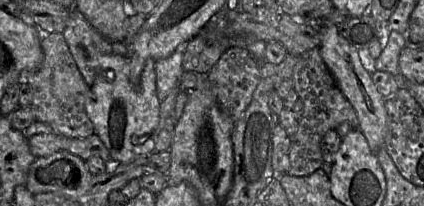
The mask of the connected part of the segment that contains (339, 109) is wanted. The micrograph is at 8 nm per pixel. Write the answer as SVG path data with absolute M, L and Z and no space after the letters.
M318 47L298 56L292 80L293 88L303 102L304 111L299 119L297 131L293 136L290 136L290 166L287 174L303 177L321 169L324 163L321 150L324 135L329 130L336 129L343 122L349 122L353 127L358 128L359 121L355 109L339 88L335 78L325 64Z

